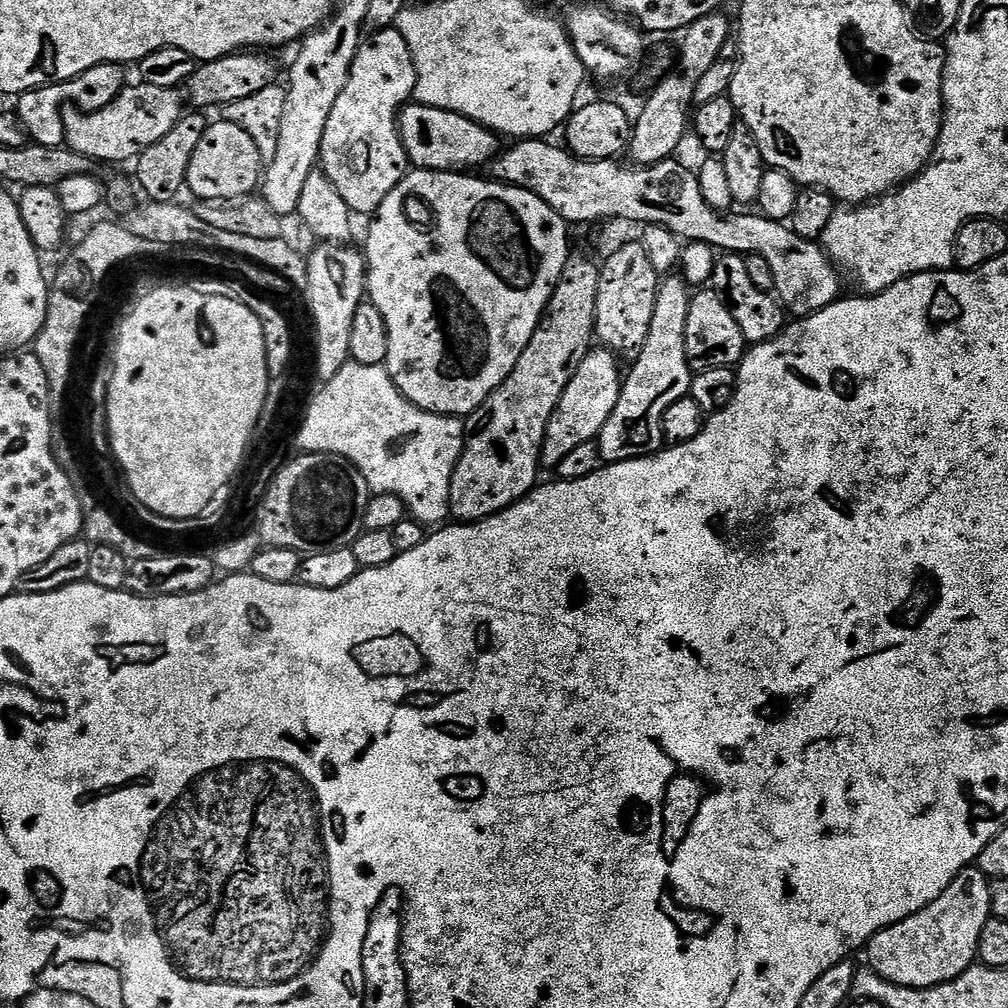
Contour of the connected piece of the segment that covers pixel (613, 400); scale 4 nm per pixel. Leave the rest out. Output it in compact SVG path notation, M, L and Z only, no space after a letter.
M603 346L593 347L578 362L578 370L574 370L574 378L566 386L550 422L546 426L544 441L540 447L540 462L545 469L555 470L558 462L570 454L582 442L593 442L599 437L602 426L614 414L614 406L618 406L620 397L620 386L622 383L622 368L620 372L621 361L616 353L609 352Z

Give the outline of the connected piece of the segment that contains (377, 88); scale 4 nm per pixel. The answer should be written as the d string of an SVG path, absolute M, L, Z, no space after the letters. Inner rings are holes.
M396 27L373 32L361 39L360 48L354 54L350 78L342 94L338 94L338 102L334 102L330 118L326 118L326 134L322 134L318 161L324 176L330 180L334 190L342 194L342 202L346 202L353 213L374 214L382 206L386 194L390 194L390 190L394 190L394 186L398 186L409 171L410 161L400 137L398 113L413 99L415 90L414 58L410 54L410 46L406 46L406 38L402 38Z

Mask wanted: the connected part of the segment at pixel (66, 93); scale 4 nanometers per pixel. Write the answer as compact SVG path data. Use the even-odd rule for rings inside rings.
M99 64L78 74L73 80L57 80L45 88L31 88L29 92L21 92L15 97L14 111L28 131L29 141L42 146L61 147L64 144L64 103L69 100L72 103L69 105L81 113L97 112L102 110L102 106L110 106L110 102L114 102L114 98L118 98L120 91L126 87L124 72L126 68L123 64Z

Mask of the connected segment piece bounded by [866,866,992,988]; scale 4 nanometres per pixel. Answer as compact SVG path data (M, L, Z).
M975 866L963 868L954 878L954 882L950 882L950 886L946 886L946 890L942 890L942 894L934 902L930 902L930 906L874 934L874 938L866 945L867 967L875 970L884 980L903 988L933 988L950 982L977 963L978 937L982 935L982 926L986 926L991 916L988 876Z

